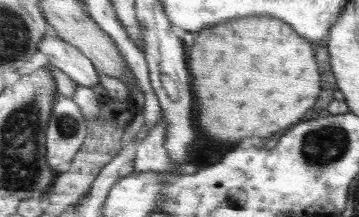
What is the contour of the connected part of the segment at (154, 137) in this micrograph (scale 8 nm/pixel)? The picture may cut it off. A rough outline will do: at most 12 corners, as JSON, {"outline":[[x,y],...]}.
{"outline":[[163,121],[140,143],[135,173],[199,172],[192,163],[174,163]]}

